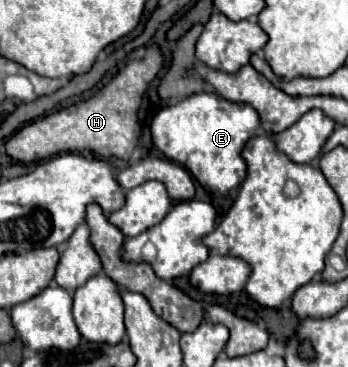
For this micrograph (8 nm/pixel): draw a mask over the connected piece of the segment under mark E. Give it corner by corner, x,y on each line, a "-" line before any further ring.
198,92
174,106
162,108
152,124
154,146
170,160
182,164
208,192
224,196
246,176
242,148
260,126
258,112
248,104
224,100
216,92

